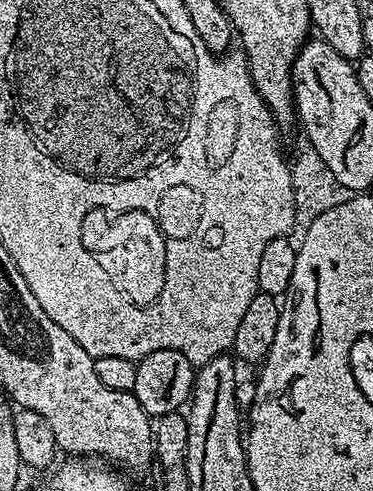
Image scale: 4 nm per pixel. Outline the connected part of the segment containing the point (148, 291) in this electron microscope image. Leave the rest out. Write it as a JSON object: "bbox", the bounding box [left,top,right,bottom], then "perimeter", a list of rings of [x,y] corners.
{"bbox":[80,210,167,308],"perimeter":[[[88,210],[80,226],[80,242],[84,242],[84,250],[96,258],[104,274],[112,278],[112,286],[116,286],[128,302],[141,308],[149,308],[158,302],[166,281],[167,239],[151,216],[140,210]]]}

